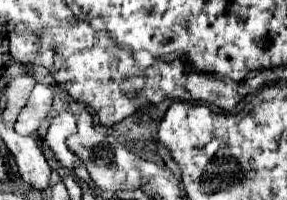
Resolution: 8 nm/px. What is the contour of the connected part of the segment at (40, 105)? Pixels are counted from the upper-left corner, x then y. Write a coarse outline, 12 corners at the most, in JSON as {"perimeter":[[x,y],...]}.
{"perimeter":[[36,83],[16,131],[36,133],[52,107],[52,89]]}

